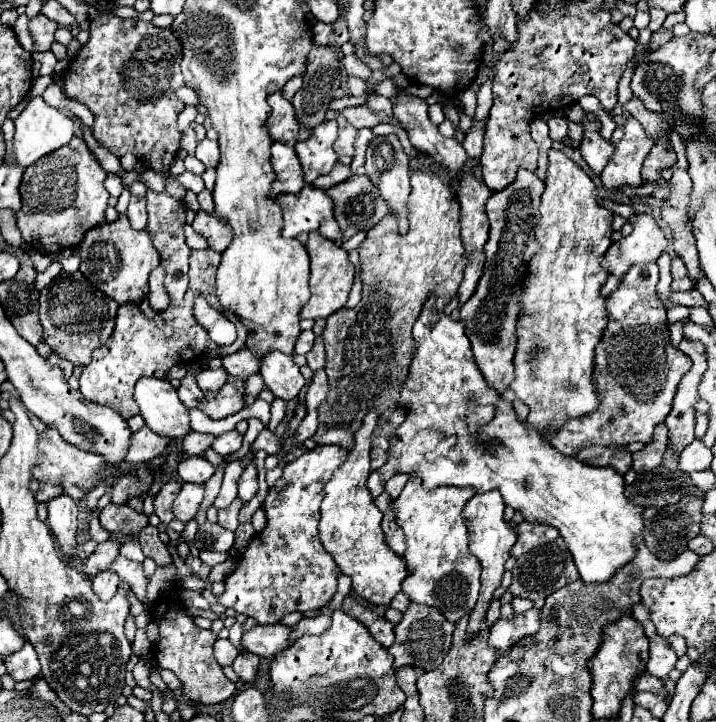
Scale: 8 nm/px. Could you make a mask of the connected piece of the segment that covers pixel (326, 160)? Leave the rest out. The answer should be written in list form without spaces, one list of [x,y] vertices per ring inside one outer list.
[[[324,120],[314,126],[314,132],[310,134],[308,140],[298,142],[296,154],[304,166],[304,180],[314,182],[318,176],[328,174],[336,160],[338,154],[334,152],[334,140],[338,138],[338,124],[336,120]]]

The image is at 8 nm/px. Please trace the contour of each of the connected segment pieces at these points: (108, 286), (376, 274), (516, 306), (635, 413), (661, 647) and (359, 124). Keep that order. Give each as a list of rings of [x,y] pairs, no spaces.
[[[120,214],[120,218],[112,224],[90,228],[80,244],[80,256],[80,272],[84,272],[92,286],[100,288],[118,304],[130,300],[140,302],[144,292],[148,290],[148,274],[160,264],[160,256],[152,246],[148,230],[134,230],[126,214]]]
[[[430,170],[412,172],[412,194],[408,198],[408,220],[410,228],[406,234],[398,232],[398,218],[394,214],[384,216],[372,230],[368,230],[360,254],[360,278],[362,278],[362,300],[354,310],[340,310],[328,316],[326,330],[322,334],[326,344],[326,374],[330,380],[330,394],[318,408],[318,430],[314,440],[318,444],[338,444],[346,450],[352,448],[352,436],[356,428],[360,428],[360,420],[364,418],[368,408],[378,410],[378,426],[372,436],[372,470],[382,466],[388,450],[388,436],[396,424],[400,424],[400,390],[408,376],[408,368],[412,362],[412,352],[416,348],[412,338],[412,326],[420,316],[424,300],[430,292],[436,292],[440,298],[440,308],[456,296],[462,272],[468,264],[466,248],[460,240],[460,202],[452,196],[450,180],[434,174]]]
[[[518,168],[518,176],[504,190],[494,192],[486,202],[486,214],[490,218],[490,238],[484,246],[486,262],[484,274],[476,286],[476,292],[460,306],[460,320],[464,322],[466,336],[472,344],[474,360],[482,372],[486,384],[500,396],[514,380],[514,350],[516,350],[516,320],[520,314],[520,296],[524,292],[526,274],[520,274],[520,264],[528,264],[540,244],[536,242],[536,228],[540,222],[540,196],[544,182],[536,172]]]
[[[642,264],[632,266],[626,276],[622,276],[622,282],[616,292],[608,296],[608,328],[604,330],[602,342],[596,348],[596,384],[600,392],[600,406],[596,412],[570,420],[562,428],[558,428],[558,436],[550,440],[550,444],[564,456],[574,456],[576,450],[584,446],[608,446],[608,444],[630,444],[630,442],[650,442],[652,432],[656,424],[664,422],[672,408],[672,398],[676,394],[676,388],[682,380],[682,376],[692,368],[692,360],[682,354],[680,350],[674,350],[670,346],[670,334],[668,334],[668,322],[662,302],[656,296],[656,284],[658,284],[658,266]]]
[[[640,604],[640,608],[636,608],[636,612],[632,612],[632,616],[642,624],[644,632],[650,640],[650,660],[648,660],[646,670],[656,678],[664,678],[678,660],[676,652],[668,646],[668,640],[664,636],[658,636],[658,632],[654,630],[654,624],[648,620],[648,612],[642,604]]]
[[[366,104],[364,106],[354,106],[354,108],[344,108],[342,116],[354,126],[354,128],[374,128],[376,124],[380,124],[380,118],[378,114],[368,108]]]

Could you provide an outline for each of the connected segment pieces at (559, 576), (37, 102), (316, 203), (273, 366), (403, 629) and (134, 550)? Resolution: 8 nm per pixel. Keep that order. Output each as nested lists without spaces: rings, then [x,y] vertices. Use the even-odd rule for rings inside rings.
[[[556,538],[554,542],[536,546],[530,554],[524,554],[516,560],[516,566],[512,568],[512,596],[522,596],[522,598],[530,598],[530,600],[546,598],[556,588],[562,588],[578,578],[580,578],[580,574],[576,570],[576,564],[572,560],[572,554],[570,554],[566,542]]]
[[[40,96],[30,98],[30,102],[22,110],[22,114],[14,120],[14,124],[16,124],[14,160],[20,166],[24,166],[24,168],[28,168],[30,164],[34,164],[38,158],[42,158],[46,154],[62,148],[74,136],[74,122],[72,122],[72,118],[66,116],[62,110],[44,104],[44,100],[40,100]]]
[[[306,184],[298,194],[280,194],[284,210],[282,234],[296,238],[302,232],[320,232],[328,240],[340,242],[342,230],[334,218],[334,200],[322,188]]]
[[[270,352],[262,358],[262,368],[260,374],[268,386],[268,390],[282,398],[282,400],[292,400],[298,396],[302,386],[306,384],[304,376],[300,374],[298,364],[294,364],[292,354],[284,352]]]
[[[410,604],[408,610],[404,612],[402,620],[396,624],[396,640],[388,648],[388,652],[394,656],[394,668],[412,664],[420,666],[422,670],[432,670],[440,660],[444,660],[444,652],[448,652],[450,642],[452,642],[452,630],[454,624],[444,618],[444,614],[434,608],[434,606],[420,606],[420,604]]]
[[[138,530],[132,532],[130,538],[132,538],[132,540],[128,540],[128,542],[122,544],[120,554],[124,554],[126,558],[132,558],[132,560],[142,562],[142,560],[144,560],[144,552],[142,552],[142,546],[140,546],[140,542],[138,542]]]

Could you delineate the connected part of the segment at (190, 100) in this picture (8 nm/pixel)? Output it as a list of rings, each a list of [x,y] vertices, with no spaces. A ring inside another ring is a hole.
[[[181,87],[176,89],[176,95],[180,98],[186,105],[196,106],[199,104],[198,95],[194,90],[188,87]]]

